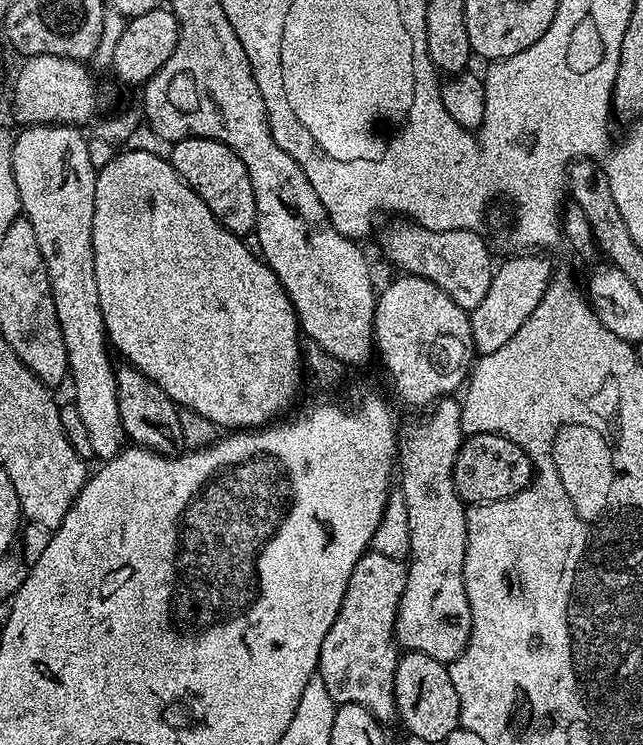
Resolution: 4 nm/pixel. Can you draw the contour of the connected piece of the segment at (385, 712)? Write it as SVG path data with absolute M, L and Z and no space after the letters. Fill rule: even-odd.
M369 550L354 566L354 574L350 574L350 582L346 586L346 594L342 598L342 606L338 610L338 618L334 618L334 626L322 638L320 666L318 674L322 682L326 682L326 690L330 690L330 698L336 705L357 704L366 710L375 720L381 722L395 721L396 699L394 698L394 674L398 659L398 648L394 643L396 634L396 615L398 602L406 590L408 566L403 559L386 557L376 551Z

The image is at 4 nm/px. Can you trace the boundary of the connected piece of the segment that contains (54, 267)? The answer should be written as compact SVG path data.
M34 124L23 129L24 133L16 136L16 145L12 155L14 166L14 182L18 186L18 198L20 199L21 213L28 219L30 226L34 226L34 235L38 238L38 250L42 250L42 258L46 262L46 274L50 278L50 290L54 294L54 310L58 314L58 322L62 330L62 338L66 342L66 354L68 355L68 370L70 373L70 384L76 387L74 403L78 414L82 414L82 422L90 433L92 456L97 461L112 460L119 456L122 451L122 443L125 439L124 427L122 426L122 414L118 414L118 390L116 389L116 368L108 357L110 353L110 341L104 330L104 319L98 302L98 278L94 278L94 190L96 189L97 165L92 165L92 152L88 149L88 140L83 136L79 127L71 124Z

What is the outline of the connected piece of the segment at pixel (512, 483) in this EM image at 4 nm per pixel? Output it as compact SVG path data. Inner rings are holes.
M479 432L465 436L460 445L452 471L456 493L468 506L483 506L511 501L512 497L527 488L534 479L534 469L526 450L518 442L510 442L502 434Z

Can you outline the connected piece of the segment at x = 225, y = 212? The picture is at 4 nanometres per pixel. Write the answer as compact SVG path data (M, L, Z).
M197 136L177 140L171 148L174 170L198 194L198 198L210 206L216 223L238 237L247 237L247 232L249 235L256 226L256 191L242 158L238 158L235 150L222 142Z

